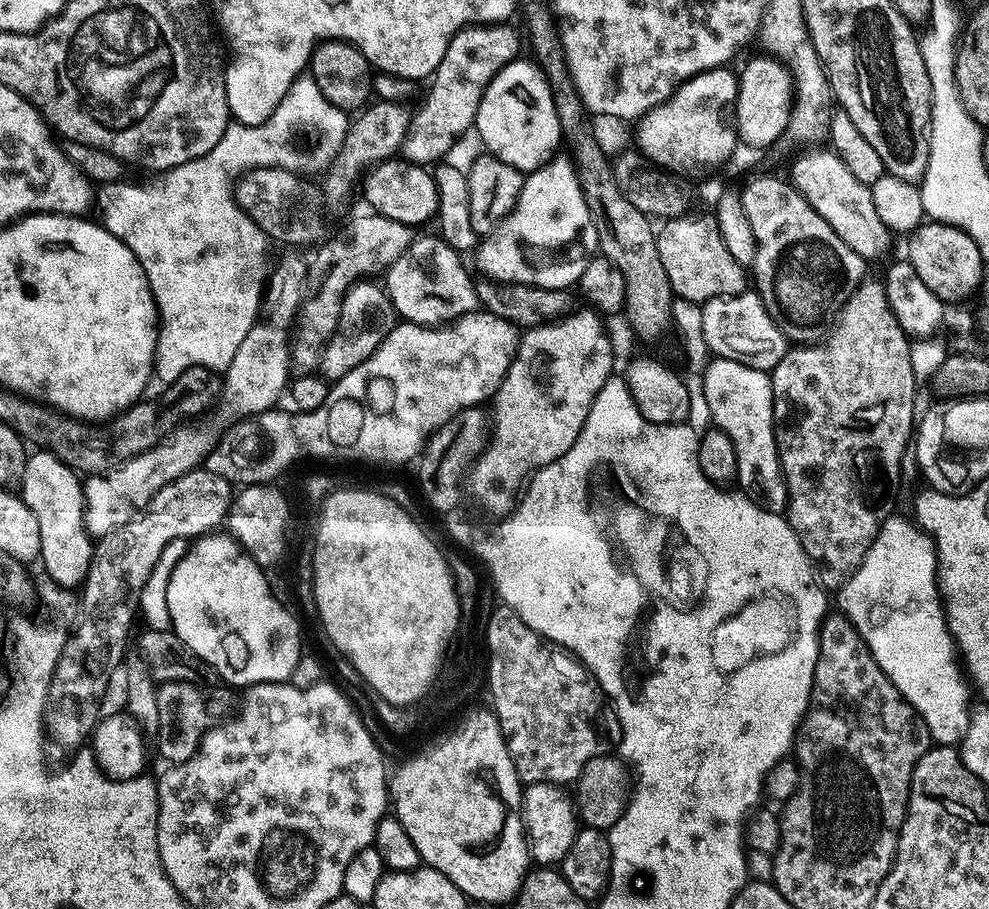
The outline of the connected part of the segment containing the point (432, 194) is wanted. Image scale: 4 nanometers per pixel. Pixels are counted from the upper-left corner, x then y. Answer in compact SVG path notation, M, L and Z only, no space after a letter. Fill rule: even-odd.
M389 158L372 165L362 177L364 200L371 211L394 222L419 226L430 221L439 210L439 192L433 173L423 164L413 164L403 158Z

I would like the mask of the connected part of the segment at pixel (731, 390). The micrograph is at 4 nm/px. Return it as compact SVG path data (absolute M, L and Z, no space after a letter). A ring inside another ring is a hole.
M719 358L709 359L702 375L711 423L730 434L730 442L734 442L738 454L736 480L739 487L761 508L783 513L788 506L788 483L784 480L776 445L771 375L742 362Z

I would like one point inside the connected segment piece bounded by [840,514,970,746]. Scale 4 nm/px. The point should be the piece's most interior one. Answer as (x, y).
(893, 598)

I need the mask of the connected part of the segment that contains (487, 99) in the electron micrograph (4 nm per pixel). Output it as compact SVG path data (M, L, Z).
M517 58L507 64L500 73L486 86L486 94L478 106L478 114L474 125L474 132L480 135L480 140L485 144L491 155L497 156L502 162L514 166L522 173L533 172L536 168L543 168L547 160L557 155L560 144L560 119L556 113L556 103L552 97L552 87L548 79L535 63L527 64L524 58Z

